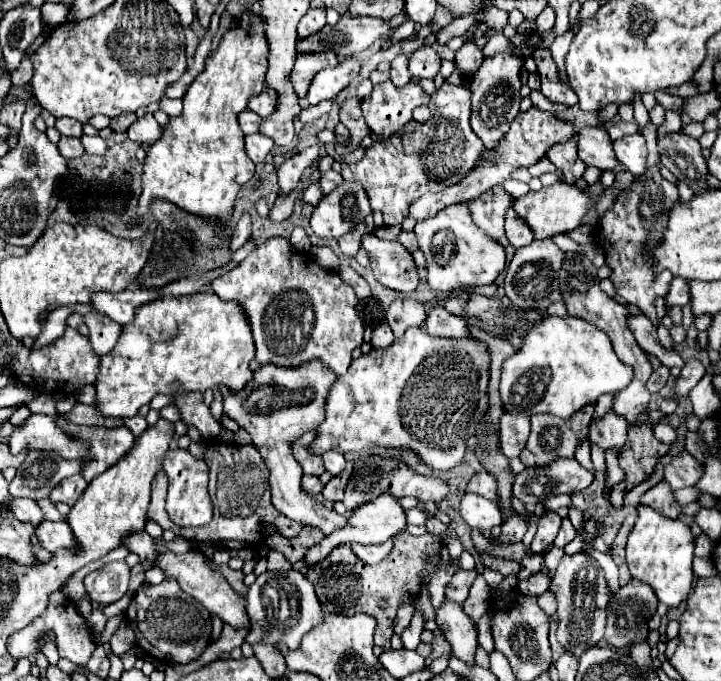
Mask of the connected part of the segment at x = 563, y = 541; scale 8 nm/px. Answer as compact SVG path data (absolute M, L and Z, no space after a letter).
M564 517L564 519L562 519L562 527L560 527L560 531L558 531L556 539L554 539L554 545L556 545L556 547L564 547L564 545L568 545L574 537L576 537L574 525L570 523L568 517Z

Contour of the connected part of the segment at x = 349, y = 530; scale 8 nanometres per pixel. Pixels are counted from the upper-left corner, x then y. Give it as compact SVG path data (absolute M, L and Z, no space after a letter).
M382 493L380 497L356 507L356 511L350 513L348 521L344 527L332 531L330 535L324 537L324 541L320 541L318 545L310 547L306 553L306 561L308 565L314 565L318 561L322 561L336 545L352 545L352 543L360 543L360 545L376 545L376 543L384 543L388 541L392 535L404 531L406 519L404 519L404 509L398 505L398 501L394 497L388 497L388 493Z

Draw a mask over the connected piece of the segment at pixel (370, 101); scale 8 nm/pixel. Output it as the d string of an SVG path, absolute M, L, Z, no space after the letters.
M390 81L374 85L372 93L362 99L362 115L374 135L390 137L404 123L412 119L412 111L420 105L428 105L430 95L422 91L418 83L408 83L396 89Z

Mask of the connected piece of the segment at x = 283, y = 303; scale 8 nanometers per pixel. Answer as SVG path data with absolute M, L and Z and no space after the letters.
M270 237L270 239L266 239L266 241L264 241L252 255L248 255L236 269L232 269L230 273L226 273L226 275L218 277L216 281L212 281L212 291L214 291L220 299L224 299L224 301L238 301L238 303L246 309L248 321L250 321L250 327L252 327L252 335L254 335L254 343L256 343L256 361L258 361L260 365L274 363L274 365L278 365L278 367L300 367L300 365L306 365L306 363L318 359L318 361L322 361L324 365L328 365L336 375L344 375L344 373L348 371L350 363L352 363L352 351L362 345L364 321L362 321L360 315L358 315L358 297L356 297L354 289L352 289L348 283L344 283L344 279L342 279L336 271L326 271L326 269L322 269L318 263L314 263L314 259L310 257L310 253L294 249L292 243L290 243L290 239L286 239L286 237Z

